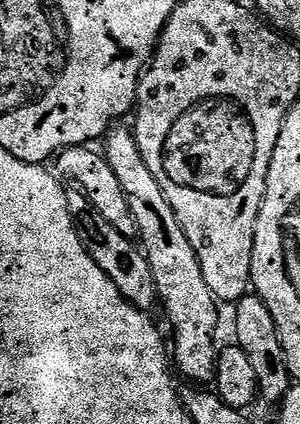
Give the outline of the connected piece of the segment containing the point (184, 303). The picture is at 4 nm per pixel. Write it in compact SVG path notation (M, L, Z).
M125 124L114 125L113 129L105 135L103 145L105 145L103 153L107 164L111 164L111 172L115 172L119 184L123 184L123 190L129 196L129 212L133 217L136 233L141 233L142 243L140 242L140 245L143 247L143 253L149 262L160 305L165 305L165 314L169 317L170 324L173 325L173 338L171 334L172 361L179 372L181 369L182 374L193 381L190 383L212 383L217 377L217 358L219 355L219 345L217 346L217 309L219 309L219 303L217 297L211 292L211 288L207 286L207 279L203 276L203 268L199 264L199 256L195 252L195 248L191 248L191 240L187 240L187 232L183 228L183 224L179 224L179 216L175 216L175 208L171 208L163 188L159 188L159 180L155 180L155 176L151 176L151 168L147 168L147 164L139 152L136 133L130 127L128 130Z

